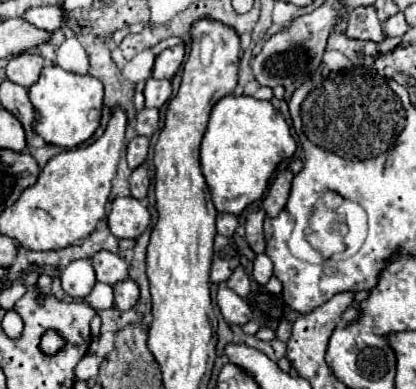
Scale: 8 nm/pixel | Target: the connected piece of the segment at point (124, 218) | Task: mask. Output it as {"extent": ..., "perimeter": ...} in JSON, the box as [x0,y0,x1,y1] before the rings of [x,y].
{"extent":[107,197,149,239],"perimeter":[[[113,197],[107,223],[117,239],[137,239],[149,221],[149,211],[135,197]]]}

